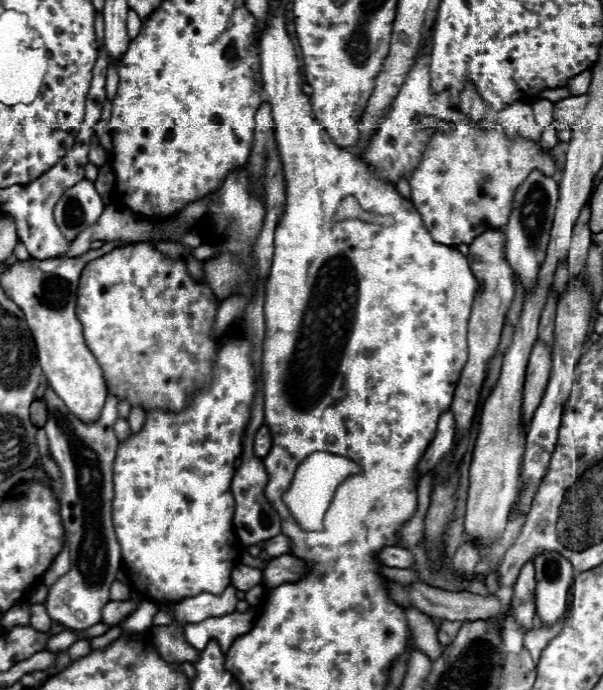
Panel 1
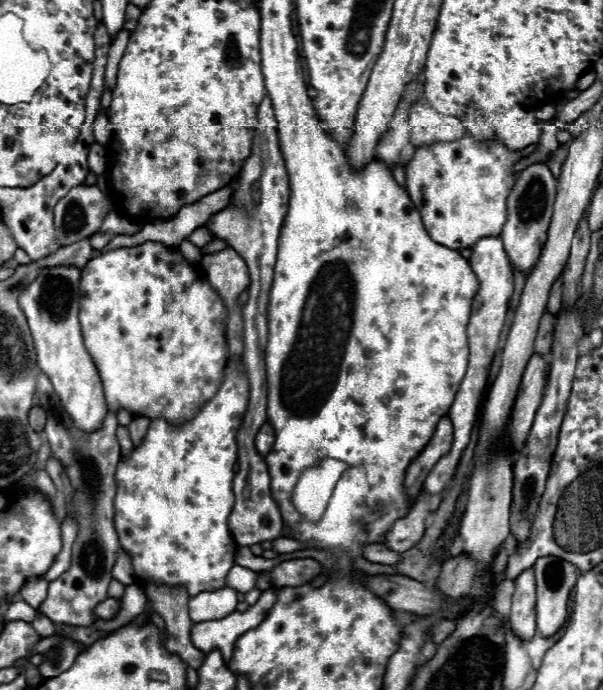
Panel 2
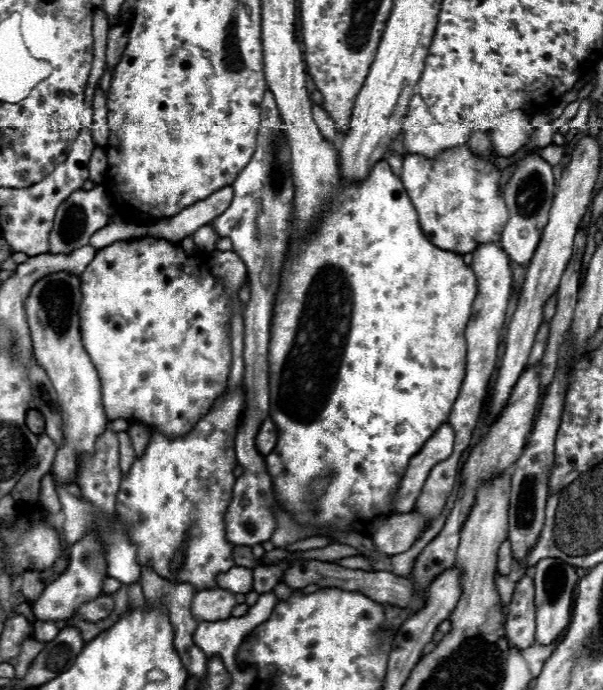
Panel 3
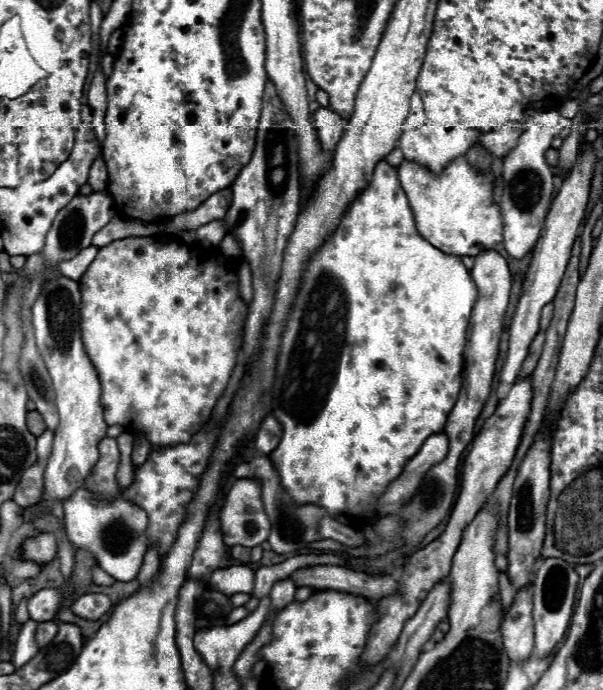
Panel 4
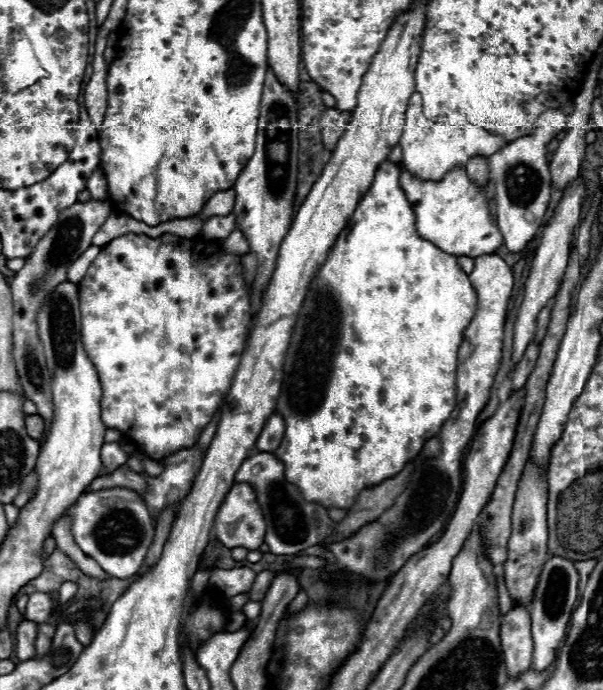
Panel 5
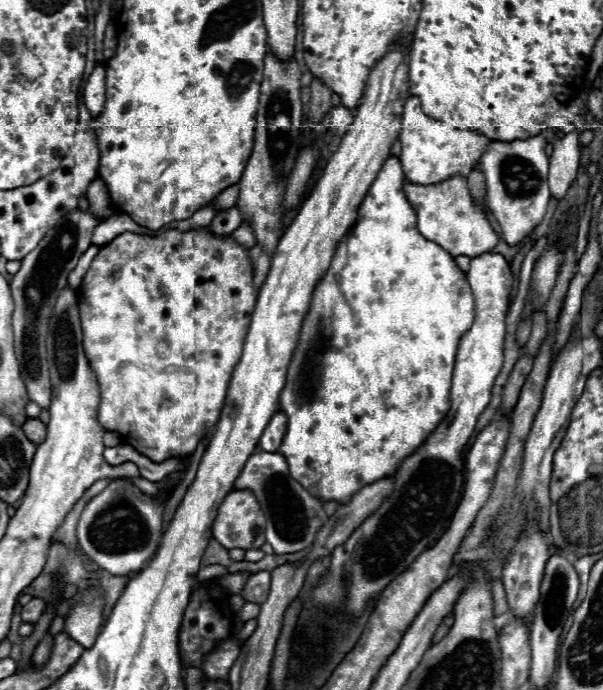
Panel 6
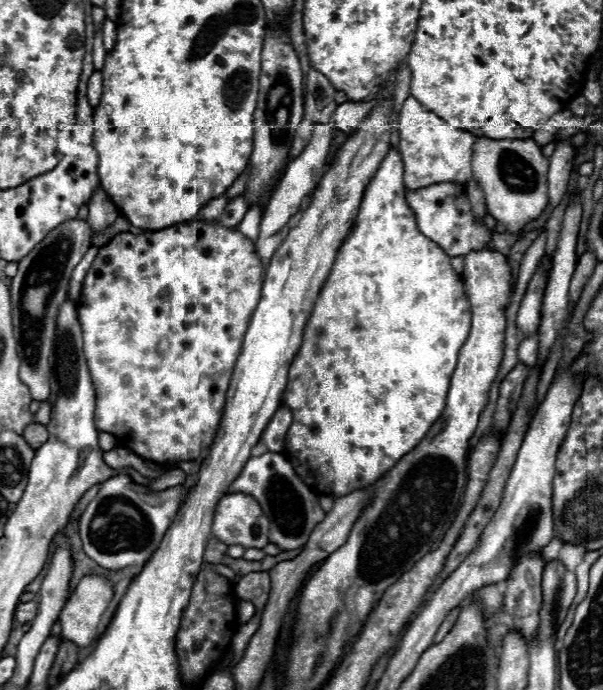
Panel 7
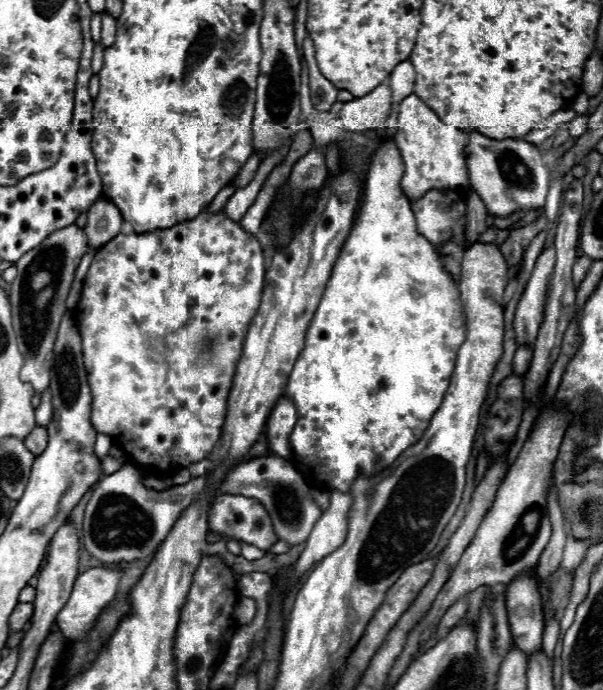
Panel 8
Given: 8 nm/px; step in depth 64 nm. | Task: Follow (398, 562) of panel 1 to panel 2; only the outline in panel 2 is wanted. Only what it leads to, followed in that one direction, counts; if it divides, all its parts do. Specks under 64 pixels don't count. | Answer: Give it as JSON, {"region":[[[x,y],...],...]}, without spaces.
{"region":[[[368,544],[364,548],[364,558],[370,562],[376,562],[376,564],[390,564],[392,566],[400,560],[400,554],[388,550],[384,544]]]}

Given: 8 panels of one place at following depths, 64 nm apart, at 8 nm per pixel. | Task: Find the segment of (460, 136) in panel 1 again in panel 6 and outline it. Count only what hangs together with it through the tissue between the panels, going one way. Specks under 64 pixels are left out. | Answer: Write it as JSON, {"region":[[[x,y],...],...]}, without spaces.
{"region":[[[462,176],[448,178],[438,184],[416,186],[408,180],[404,182],[404,194],[412,204],[418,220],[418,232],[442,246],[450,256],[478,256],[490,252],[498,244],[498,232],[490,226],[482,208],[478,208],[468,192],[468,182]]]}

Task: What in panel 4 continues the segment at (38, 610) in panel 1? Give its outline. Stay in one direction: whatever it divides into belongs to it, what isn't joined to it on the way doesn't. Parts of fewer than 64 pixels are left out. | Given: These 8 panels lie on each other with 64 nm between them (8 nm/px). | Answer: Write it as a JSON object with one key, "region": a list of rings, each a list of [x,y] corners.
{"region":[[[40,622],[36,628],[36,644],[40,648],[46,648],[54,640],[56,632],[58,632],[58,626],[54,622]]]}

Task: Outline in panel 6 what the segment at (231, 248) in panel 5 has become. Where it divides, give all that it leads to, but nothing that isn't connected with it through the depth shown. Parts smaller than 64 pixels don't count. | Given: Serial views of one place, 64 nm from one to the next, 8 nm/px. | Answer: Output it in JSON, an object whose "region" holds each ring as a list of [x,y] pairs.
{"region":[[[244,222],[242,226],[238,226],[238,228],[232,232],[232,236],[234,236],[242,246],[246,246],[246,248],[252,248],[252,246],[256,244],[254,230],[252,230],[252,226],[250,226],[248,222]]]}

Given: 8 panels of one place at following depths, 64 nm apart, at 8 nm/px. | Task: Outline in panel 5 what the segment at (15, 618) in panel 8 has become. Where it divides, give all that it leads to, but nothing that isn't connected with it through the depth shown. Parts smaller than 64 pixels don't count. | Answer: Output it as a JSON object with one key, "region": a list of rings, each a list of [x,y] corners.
{"region":[[[34,592],[34,594],[30,594],[30,600],[28,600],[28,606],[24,612],[24,620],[42,624],[50,618],[50,612],[52,612],[50,596],[44,592]]]}

